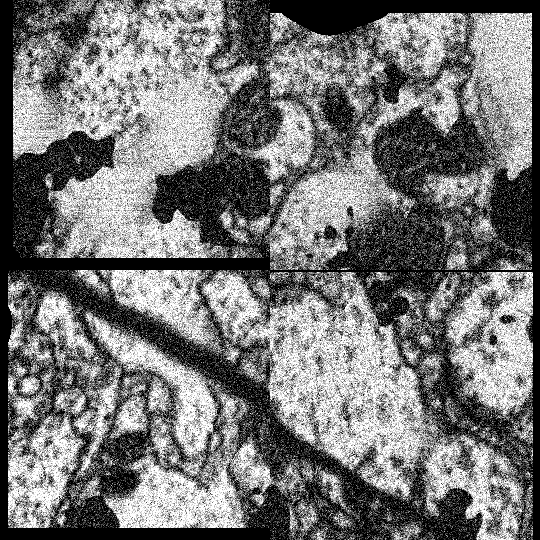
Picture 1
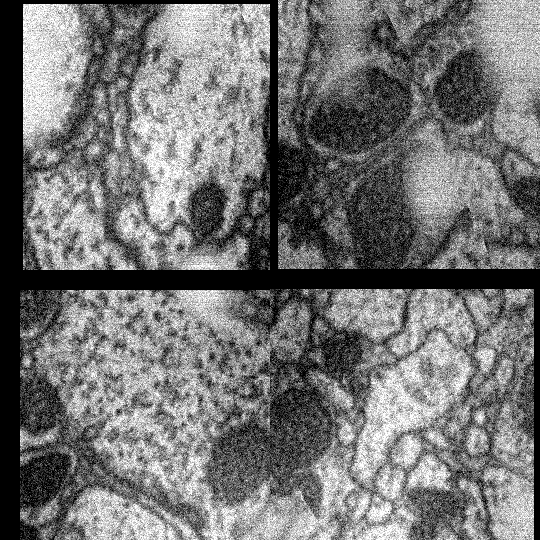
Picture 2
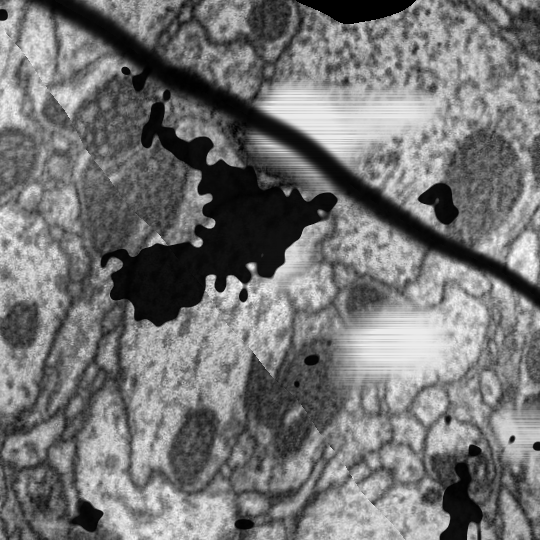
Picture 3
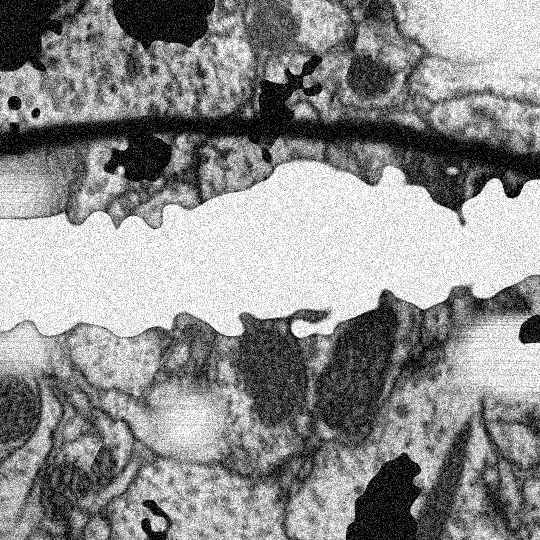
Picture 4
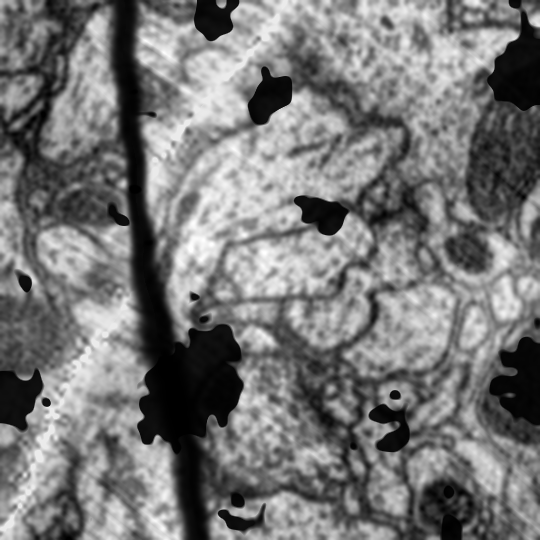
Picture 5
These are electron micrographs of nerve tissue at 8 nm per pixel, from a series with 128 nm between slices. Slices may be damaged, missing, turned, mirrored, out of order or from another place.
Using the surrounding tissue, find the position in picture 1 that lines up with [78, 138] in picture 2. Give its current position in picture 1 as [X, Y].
[467, 422]

